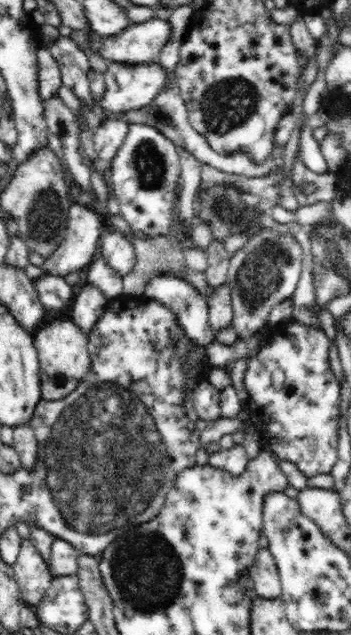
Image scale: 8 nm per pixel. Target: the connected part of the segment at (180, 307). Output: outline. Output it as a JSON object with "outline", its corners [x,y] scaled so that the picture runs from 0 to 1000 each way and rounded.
{"outline":[[[490,433],[436,436],[410,457],[430,474],[476,480],[521,517],[530,529],[564,545],[613,537],[613,524],[595,510],[590,471],[533,443]]]}

